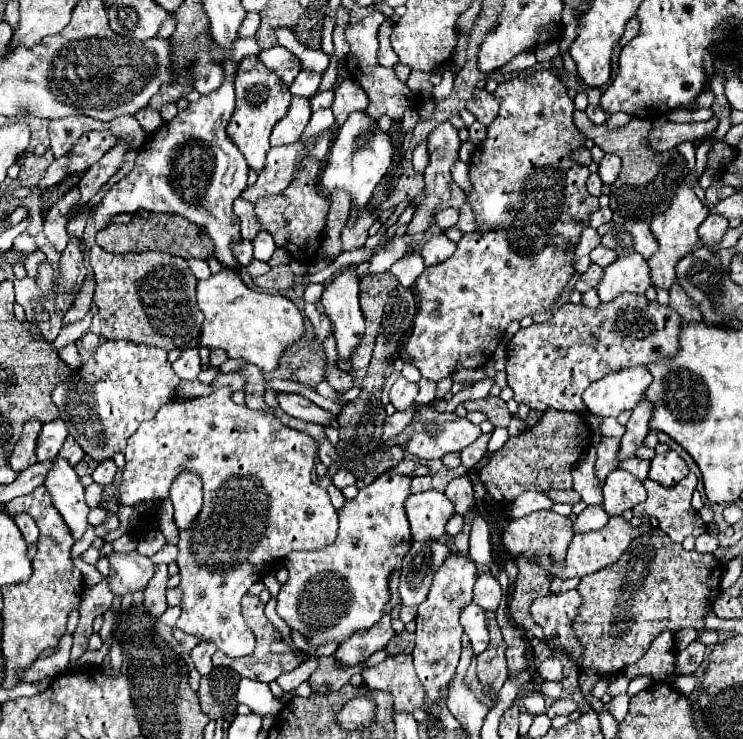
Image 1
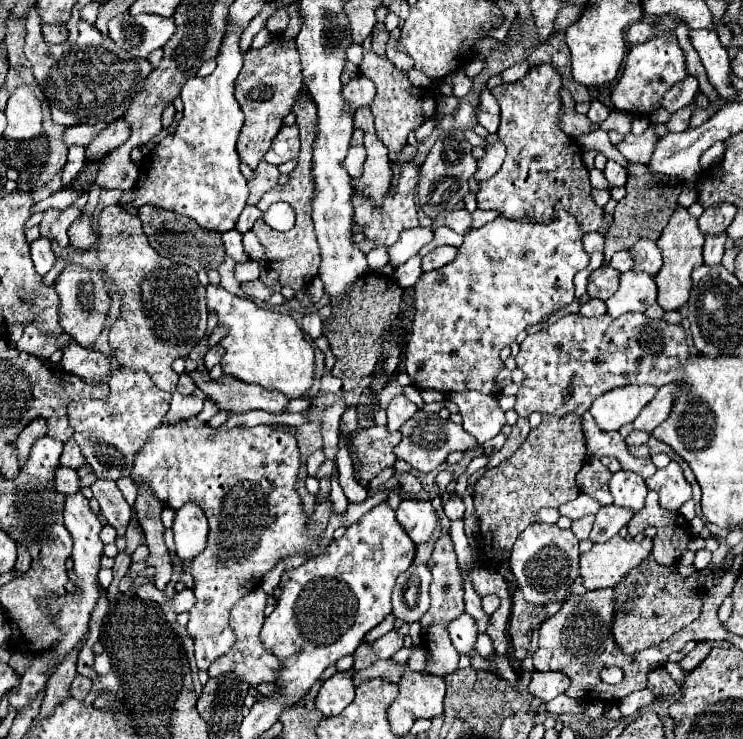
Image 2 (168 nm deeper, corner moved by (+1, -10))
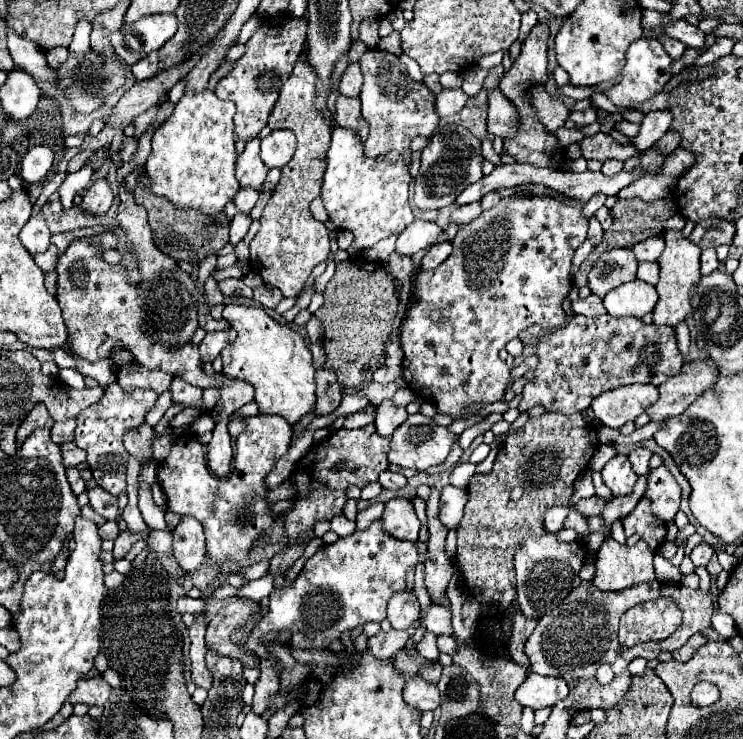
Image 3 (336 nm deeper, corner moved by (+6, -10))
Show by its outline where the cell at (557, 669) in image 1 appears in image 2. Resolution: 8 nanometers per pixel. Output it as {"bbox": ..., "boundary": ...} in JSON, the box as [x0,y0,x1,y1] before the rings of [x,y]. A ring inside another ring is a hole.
{"bbox":[528,672,570,702],"boundary":[[[534,672],[528,684],[528,692],[540,702],[550,702],[552,698],[566,692],[570,680],[562,672]]]}

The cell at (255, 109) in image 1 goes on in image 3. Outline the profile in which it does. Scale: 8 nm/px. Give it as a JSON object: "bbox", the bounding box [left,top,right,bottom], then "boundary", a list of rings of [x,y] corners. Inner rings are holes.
{"bbox":[215,14,307,142],"boundary":[[[289,14],[267,16],[261,20],[261,28],[245,44],[245,54],[235,62],[233,72],[217,82],[215,94],[221,100],[231,100],[237,106],[235,114],[235,140],[249,142],[259,136],[267,126],[267,118],[279,98],[279,90],[291,76],[295,62],[303,52],[303,36],[307,22],[303,18],[291,18]]]}

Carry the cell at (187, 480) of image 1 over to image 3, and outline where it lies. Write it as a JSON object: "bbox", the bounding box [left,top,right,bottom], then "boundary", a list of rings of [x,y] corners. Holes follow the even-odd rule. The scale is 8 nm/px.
{"bbox":[173,516,205,572],"boundary":[[[183,516],[173,530],[173,556],[185,572],[193,572],[205,558],[205,534],[199,520]]]}

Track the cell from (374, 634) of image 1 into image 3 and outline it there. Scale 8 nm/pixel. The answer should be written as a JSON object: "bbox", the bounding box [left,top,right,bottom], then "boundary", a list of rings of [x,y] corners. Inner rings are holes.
{"bbox":[367,630,409,658],"boundary":[[[389,630],[389,632],[379,632],[377,636],[367,640],[367,650],[379,658],[391,658],[395,652],[399,652],[409,640],[409,634],[405,630]]]}

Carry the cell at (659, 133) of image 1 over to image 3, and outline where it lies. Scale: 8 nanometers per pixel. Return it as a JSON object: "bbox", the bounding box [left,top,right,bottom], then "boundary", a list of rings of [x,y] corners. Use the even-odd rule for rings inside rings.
{"bbox":[581,134,639,160],"boundary":[[[595,134],[595,136],[587,136],[585,140],[581,140],[581,154],[585,156],[585,160],[609,160],[609,158],[615,158],[615,160],[629,160],[631,156],[639,154],[639,148],[629,142],[629,144],[619,144],[615,142],[609,134]]]}

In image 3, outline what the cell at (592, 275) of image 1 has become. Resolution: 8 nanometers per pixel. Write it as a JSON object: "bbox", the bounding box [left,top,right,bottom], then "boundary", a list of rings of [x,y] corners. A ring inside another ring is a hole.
{"bbox":[589,248,637,298],"boundary":[[[615,248],[605,252],[589,272],[589,288],[595,296],[605,298],[605,294],[625,282],[635,280],[637,260],[629,248]]]}

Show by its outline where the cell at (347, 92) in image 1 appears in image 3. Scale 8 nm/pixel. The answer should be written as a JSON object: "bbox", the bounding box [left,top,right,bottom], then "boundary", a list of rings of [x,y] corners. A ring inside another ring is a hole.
{"bbox":[339,64,363,98],"boundary":[[[349,64],[343,78],[341,78],[341,82],[339,82],[339,92],[343,96],[357,98],[359,90],[361,90],[361,84],[363,84],[363,76],[361,76],[359,64]]]}

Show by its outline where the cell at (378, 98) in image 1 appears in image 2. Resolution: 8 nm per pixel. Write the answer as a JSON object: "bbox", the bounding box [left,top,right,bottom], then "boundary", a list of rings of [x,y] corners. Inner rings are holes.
{"bbox":[360,36,436,152],"boundary":[[[370,36],[362,42],[364,48],[364,60],[360,64],[360,72],[368,76],[376,84],[376,96],[370,104],[370,110],[376,118],[376,136],[390,152],[400,152],[406,146],[406,138],[410,132],[414,132],[418,126],[422,126],[426,120],[430,120],[436,114],[436,100],[430,96],[426,88],[416,88],[408,80],[406,72],[400,72],[394,68],[394,64],[388,58],[378,58],[372,52]]]}

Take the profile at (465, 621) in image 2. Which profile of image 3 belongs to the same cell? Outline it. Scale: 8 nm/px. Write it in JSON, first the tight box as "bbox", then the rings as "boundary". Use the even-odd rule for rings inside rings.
{"bbox":[423,604,453,636],"boundary":[[[431,604],[429,610],[423,614],[423,624],[427,624],[427,630],[431,630],[437,636],[453,636],[451,612],[445,606]]]}

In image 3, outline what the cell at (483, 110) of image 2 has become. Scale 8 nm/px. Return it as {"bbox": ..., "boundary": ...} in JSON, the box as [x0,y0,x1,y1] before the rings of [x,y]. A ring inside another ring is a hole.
{"bbox":[487,88,515,138],"boundary":[[[495,88],[489,92],[489,108],[487,108],[487,132],[493,136],[507,138],[511,136],[511,128],[515,126],[515,108],[505,96]]]}

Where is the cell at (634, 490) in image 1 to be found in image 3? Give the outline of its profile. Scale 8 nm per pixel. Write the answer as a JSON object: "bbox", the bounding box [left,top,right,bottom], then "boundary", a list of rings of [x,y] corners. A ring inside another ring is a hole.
{"bbox":[601,454,639,496],"boundary":[[[621,454],[615,460],[609,460],[607,466],[601,470],[601,474],[603,474],[605,486],[613,492],[613,496],[627,496],[627,494],[631,494],[637,478],[639,478],[631,470],[627,456],[621,456]]]}

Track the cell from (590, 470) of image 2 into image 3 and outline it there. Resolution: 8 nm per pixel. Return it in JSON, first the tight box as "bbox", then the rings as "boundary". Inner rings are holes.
{"bbox":[593,472,611,500],"boundary":[[[593,472],[593,484],[595,484],[595,496],[605,498],[605,500],[609,500],[609,498],[611,498],[611,490],[603,484],[603,480],[601,480],[601,474],[599,474],[599,472]]]}

